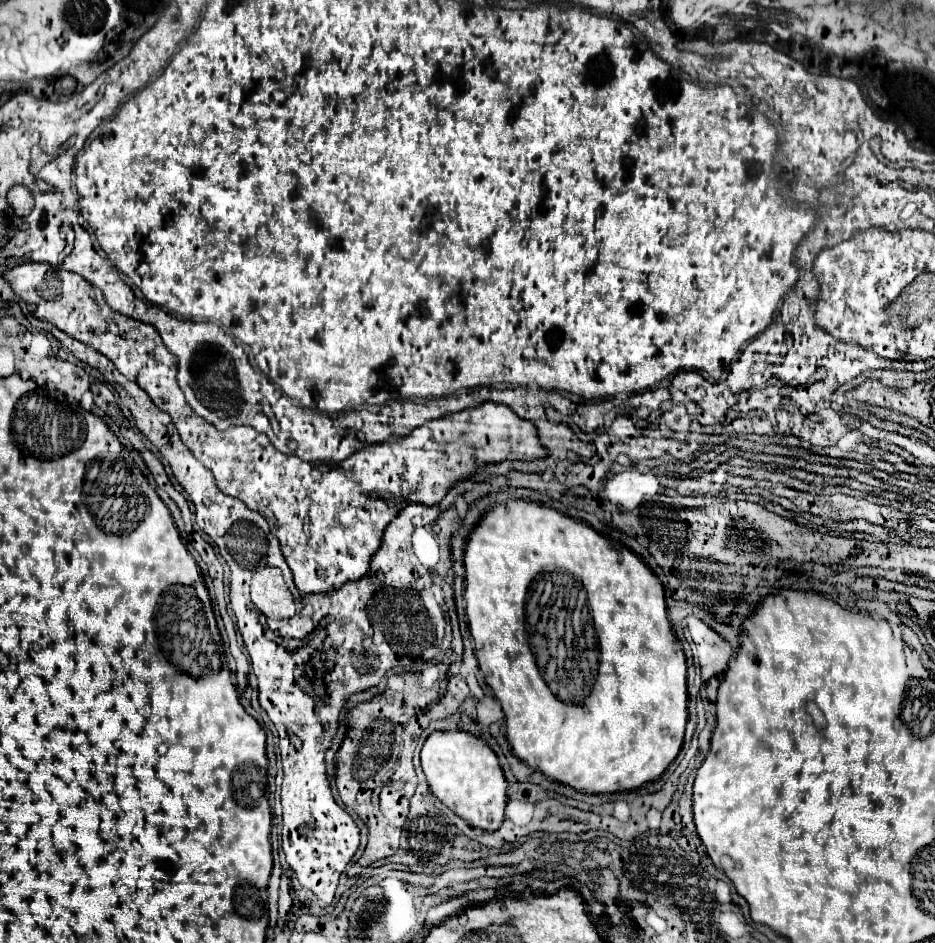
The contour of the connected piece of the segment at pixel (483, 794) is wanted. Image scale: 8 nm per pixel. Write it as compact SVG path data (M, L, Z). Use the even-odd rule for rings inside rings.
M437 730L423 744L421 768L427 776L431 792L469 826L477 826L483 830L499 828L505 818L503 810L507 802L507 780L499 766L497 754L483 738L461 730Z

